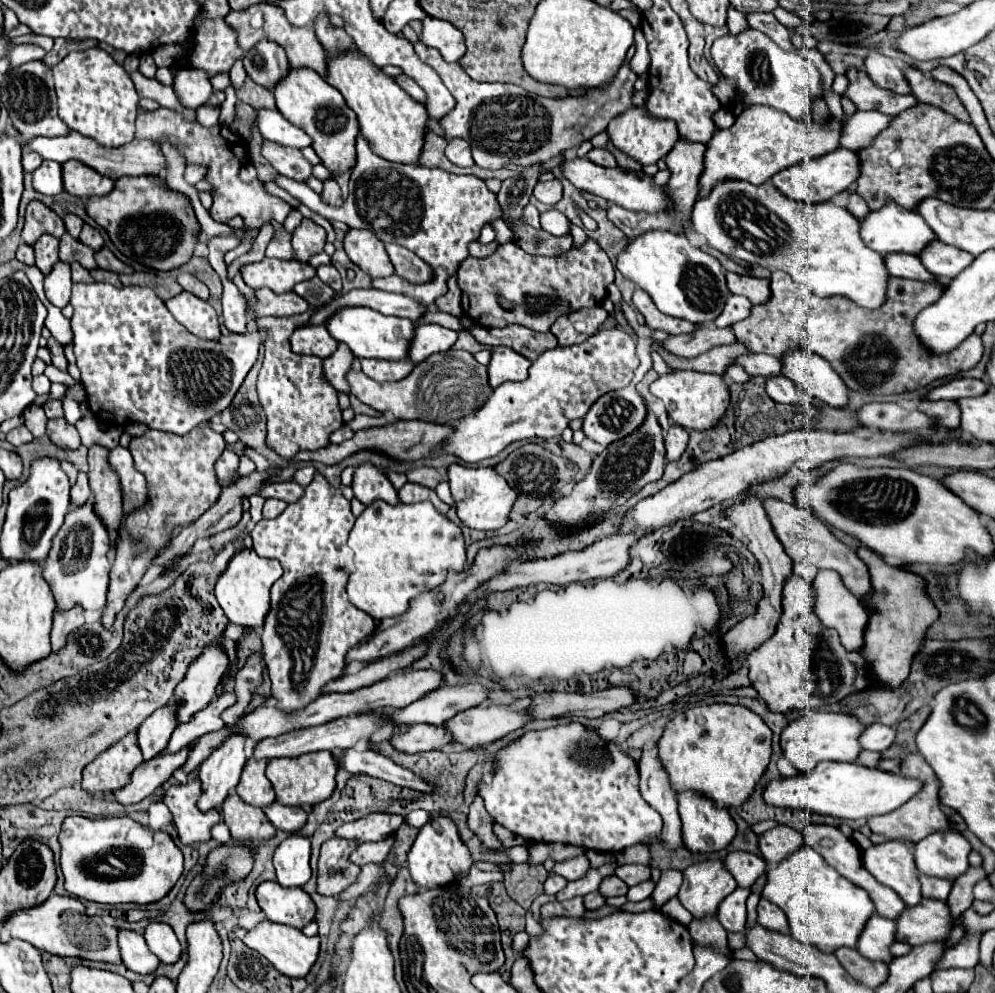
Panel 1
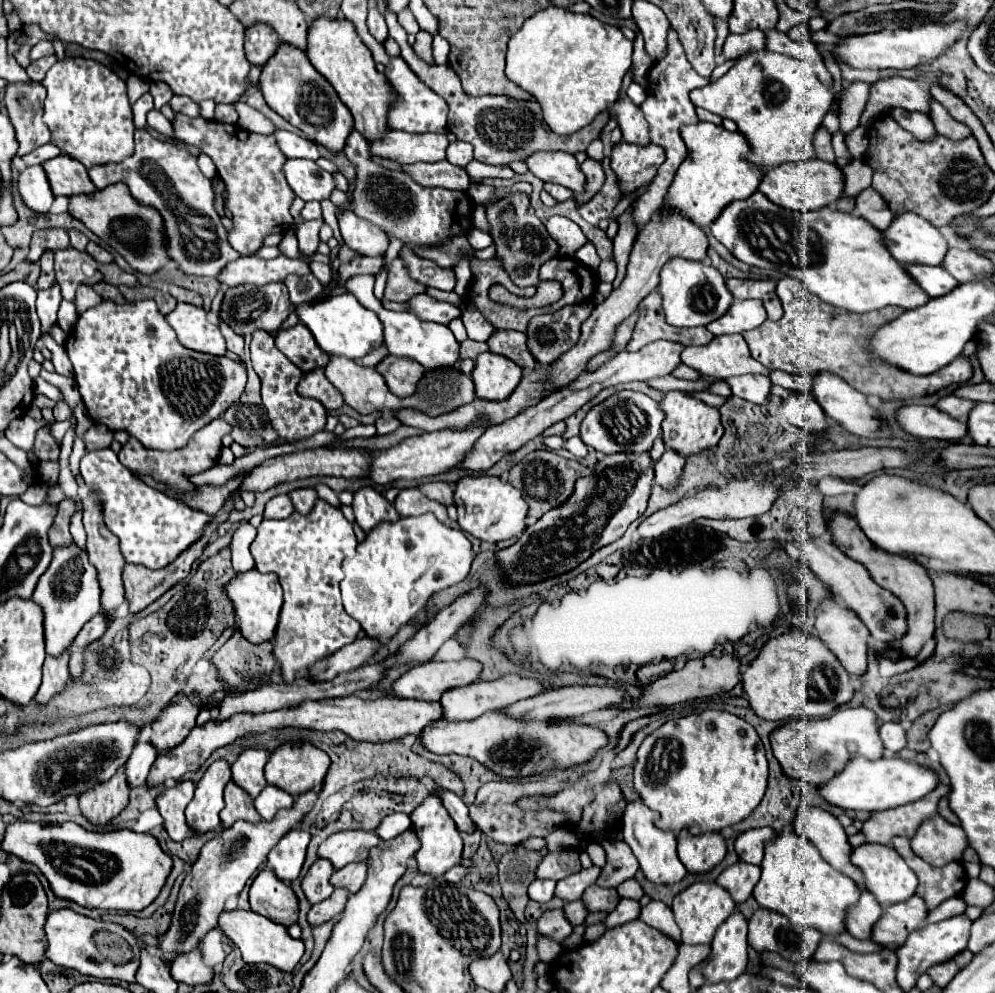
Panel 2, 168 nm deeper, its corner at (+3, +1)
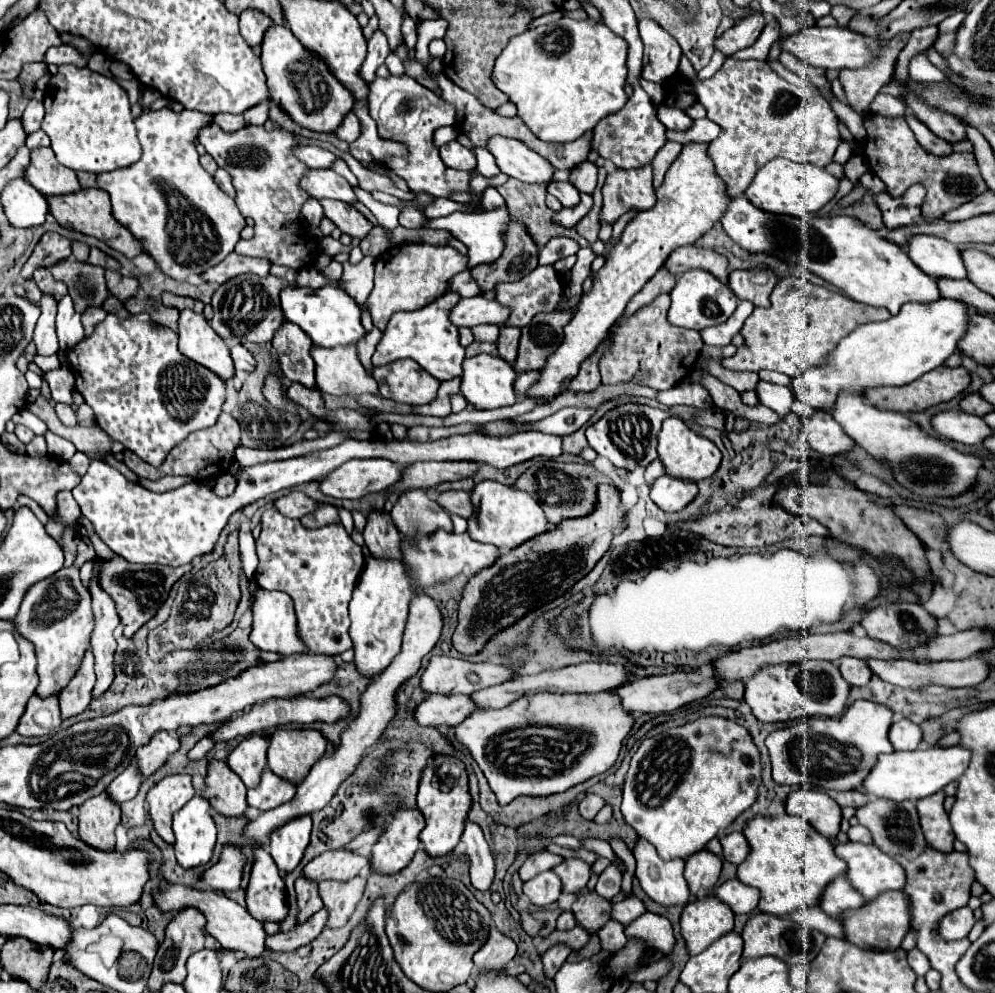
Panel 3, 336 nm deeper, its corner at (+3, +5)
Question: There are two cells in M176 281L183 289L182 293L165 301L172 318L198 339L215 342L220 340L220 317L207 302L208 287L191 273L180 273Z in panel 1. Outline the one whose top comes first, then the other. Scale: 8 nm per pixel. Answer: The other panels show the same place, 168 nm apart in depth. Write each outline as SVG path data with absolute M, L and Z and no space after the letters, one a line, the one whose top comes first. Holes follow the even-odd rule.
M182 272L176 277L176 281L180 284L180 287L192 295L196 295L198 299L207 301L209 299L209 290L206 285L199 282L199 279L191 275L191 273Z
M182 290L180 295L165 301L165 304L172 318L183 325L191 335L205 341L217 342L221 339L220 317L207 301Z

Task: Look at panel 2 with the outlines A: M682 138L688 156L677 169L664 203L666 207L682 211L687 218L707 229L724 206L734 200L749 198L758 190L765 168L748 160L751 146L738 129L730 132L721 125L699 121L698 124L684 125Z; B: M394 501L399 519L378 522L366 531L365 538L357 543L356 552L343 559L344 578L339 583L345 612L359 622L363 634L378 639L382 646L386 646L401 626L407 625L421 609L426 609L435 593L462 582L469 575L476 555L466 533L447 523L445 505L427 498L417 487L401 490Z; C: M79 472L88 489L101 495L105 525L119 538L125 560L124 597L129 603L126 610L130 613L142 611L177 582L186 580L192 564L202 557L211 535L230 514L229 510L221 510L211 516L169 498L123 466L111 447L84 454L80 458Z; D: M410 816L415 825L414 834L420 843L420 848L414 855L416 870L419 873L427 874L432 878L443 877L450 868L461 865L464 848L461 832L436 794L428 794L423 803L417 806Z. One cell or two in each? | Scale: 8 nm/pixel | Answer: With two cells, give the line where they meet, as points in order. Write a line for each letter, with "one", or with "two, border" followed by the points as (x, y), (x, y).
A: one
B: two, border (399, 517), (401, 515), (418, 515), (430, 511), (440, 521), (446, 523)
C: two, border (212, 516), (202, 528), (200, 535), (165, 565), (152, 568), (141, 564), (125, 563)
D: one

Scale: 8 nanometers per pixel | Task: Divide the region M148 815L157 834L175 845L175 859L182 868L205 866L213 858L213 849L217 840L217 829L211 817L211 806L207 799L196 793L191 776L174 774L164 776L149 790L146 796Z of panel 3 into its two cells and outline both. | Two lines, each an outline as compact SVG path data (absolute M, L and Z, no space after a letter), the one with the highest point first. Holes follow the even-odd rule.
M174 774L164 776L149 790L146 796L148 815L153 822L157 834L167 842L174 844L172 819L191 798L197 795L191 776L187 774Z
M197 794L173 816L175 859L182 868L205 866L213 858L217 829L210 809L207 799Z

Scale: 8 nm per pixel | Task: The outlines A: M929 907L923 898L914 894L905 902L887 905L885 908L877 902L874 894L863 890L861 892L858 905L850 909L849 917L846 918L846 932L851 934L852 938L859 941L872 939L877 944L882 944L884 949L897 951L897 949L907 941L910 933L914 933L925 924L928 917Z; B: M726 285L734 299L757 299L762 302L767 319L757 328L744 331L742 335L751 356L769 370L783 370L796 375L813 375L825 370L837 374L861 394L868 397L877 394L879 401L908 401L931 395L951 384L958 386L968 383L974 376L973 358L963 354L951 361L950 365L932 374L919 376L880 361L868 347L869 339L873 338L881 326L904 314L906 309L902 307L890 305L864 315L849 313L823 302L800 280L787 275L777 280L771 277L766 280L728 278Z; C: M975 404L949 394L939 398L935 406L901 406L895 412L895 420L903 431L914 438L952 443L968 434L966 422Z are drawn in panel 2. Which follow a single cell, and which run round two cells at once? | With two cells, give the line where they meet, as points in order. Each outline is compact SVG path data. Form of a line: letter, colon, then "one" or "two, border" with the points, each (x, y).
A: two, border (884, 908), (881, 916), (873, 926), (872, 938)
B: two, border (776, 280), (775, 292), (780, 300), (782, 316), (776, 320), (767, 319)
C: two, border (934, 406), (956, 420), (965, 423)

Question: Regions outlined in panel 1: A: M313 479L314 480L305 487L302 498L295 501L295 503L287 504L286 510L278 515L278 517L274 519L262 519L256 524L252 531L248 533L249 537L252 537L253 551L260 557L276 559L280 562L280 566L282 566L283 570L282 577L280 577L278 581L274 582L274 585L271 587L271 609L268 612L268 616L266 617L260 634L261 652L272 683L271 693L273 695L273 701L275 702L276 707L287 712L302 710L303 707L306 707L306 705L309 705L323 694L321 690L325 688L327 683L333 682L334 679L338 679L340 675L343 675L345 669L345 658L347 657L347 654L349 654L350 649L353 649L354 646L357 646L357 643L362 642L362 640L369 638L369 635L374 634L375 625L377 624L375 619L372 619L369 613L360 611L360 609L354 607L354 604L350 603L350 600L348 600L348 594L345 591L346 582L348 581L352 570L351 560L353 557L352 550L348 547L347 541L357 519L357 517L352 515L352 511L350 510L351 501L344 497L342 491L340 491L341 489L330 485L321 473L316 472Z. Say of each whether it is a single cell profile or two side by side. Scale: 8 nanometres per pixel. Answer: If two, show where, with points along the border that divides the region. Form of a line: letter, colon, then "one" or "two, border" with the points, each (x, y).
A: one

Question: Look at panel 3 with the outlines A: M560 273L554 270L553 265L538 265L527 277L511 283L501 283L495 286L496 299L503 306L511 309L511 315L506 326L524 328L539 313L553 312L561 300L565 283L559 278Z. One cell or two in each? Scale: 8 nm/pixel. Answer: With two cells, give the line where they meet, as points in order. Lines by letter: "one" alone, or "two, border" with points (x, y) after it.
A: one

